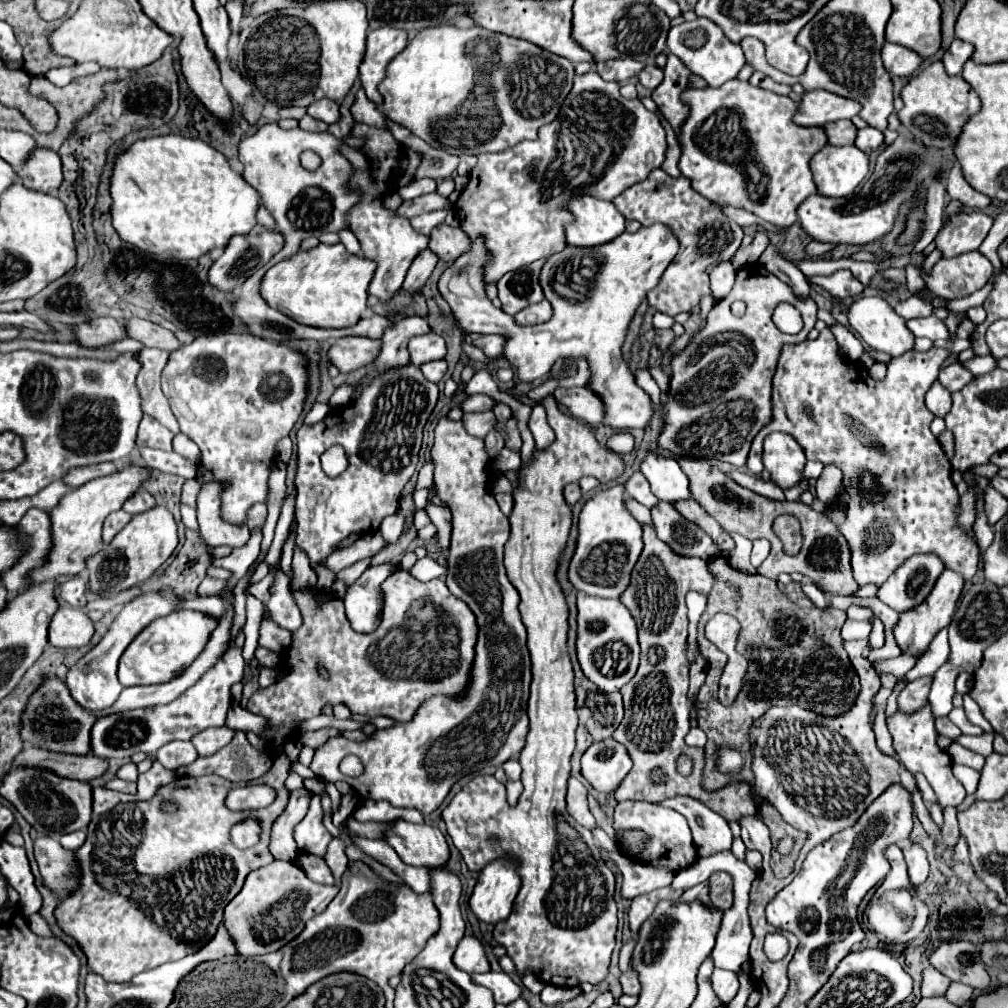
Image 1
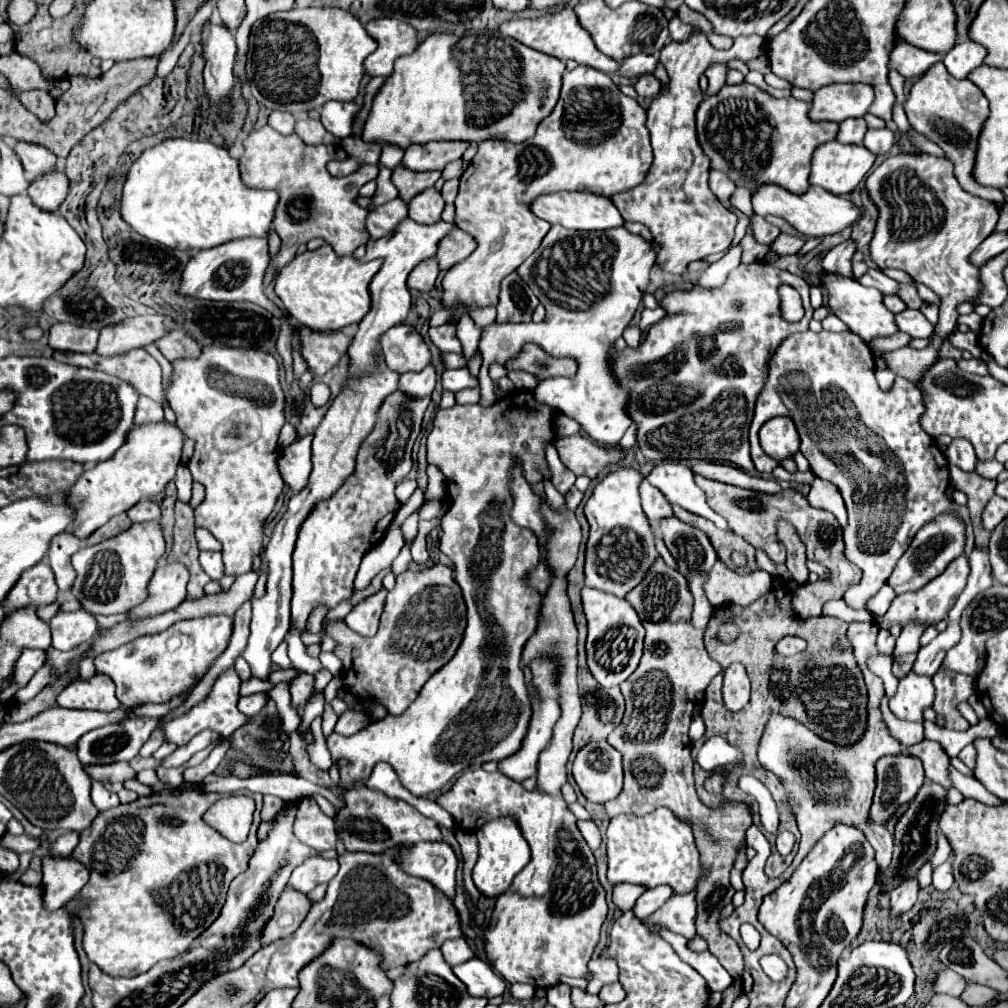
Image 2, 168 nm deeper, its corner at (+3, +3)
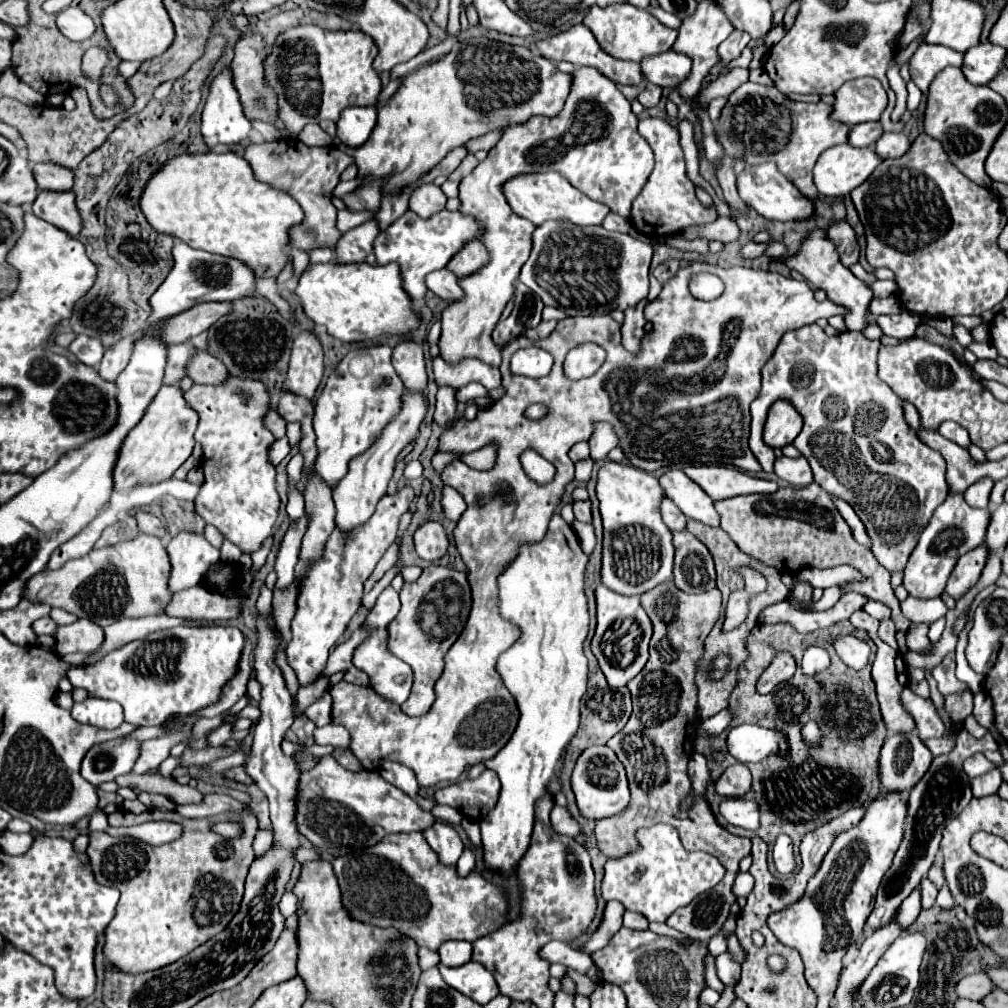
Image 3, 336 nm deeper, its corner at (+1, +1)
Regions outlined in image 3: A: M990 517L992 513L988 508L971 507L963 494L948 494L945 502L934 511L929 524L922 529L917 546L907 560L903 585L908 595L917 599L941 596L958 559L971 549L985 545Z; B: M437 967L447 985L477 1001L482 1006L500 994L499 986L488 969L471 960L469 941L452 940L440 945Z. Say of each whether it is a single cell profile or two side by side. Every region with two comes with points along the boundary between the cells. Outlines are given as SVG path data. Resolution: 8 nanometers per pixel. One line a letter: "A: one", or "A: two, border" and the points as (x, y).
A: one
B: two, border (472, 960), (468, 960), (458, 966), (447, 966), (439, 963)

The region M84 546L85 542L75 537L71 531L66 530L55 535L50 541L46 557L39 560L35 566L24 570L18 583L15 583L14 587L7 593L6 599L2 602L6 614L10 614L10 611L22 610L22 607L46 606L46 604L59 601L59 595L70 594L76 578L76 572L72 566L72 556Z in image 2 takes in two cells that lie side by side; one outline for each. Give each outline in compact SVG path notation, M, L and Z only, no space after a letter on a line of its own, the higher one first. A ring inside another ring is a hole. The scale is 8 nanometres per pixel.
M68 530L58 533L51 539L46 557L54 573L59 595L70 594L76 578L72 556L84 546L85 542Z
M44 557L22 572L2 605L6 614L10 614L10 611L22 610L22 607L39 608L54 601L59 601L57 582L48 558Z

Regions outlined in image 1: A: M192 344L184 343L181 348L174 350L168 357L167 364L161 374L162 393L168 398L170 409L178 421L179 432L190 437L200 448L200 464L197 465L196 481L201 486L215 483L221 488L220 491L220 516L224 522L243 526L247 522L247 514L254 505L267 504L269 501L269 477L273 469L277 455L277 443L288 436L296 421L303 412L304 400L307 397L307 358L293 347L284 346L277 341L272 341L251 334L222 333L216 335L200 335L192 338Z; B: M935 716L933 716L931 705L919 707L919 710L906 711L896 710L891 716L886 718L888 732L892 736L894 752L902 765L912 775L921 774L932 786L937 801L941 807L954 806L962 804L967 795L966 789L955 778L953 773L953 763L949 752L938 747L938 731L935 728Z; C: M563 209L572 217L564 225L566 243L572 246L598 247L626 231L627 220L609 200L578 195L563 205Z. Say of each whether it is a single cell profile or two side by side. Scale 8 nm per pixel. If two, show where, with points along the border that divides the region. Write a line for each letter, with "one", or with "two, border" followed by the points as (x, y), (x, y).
A: one
B: one
C: one

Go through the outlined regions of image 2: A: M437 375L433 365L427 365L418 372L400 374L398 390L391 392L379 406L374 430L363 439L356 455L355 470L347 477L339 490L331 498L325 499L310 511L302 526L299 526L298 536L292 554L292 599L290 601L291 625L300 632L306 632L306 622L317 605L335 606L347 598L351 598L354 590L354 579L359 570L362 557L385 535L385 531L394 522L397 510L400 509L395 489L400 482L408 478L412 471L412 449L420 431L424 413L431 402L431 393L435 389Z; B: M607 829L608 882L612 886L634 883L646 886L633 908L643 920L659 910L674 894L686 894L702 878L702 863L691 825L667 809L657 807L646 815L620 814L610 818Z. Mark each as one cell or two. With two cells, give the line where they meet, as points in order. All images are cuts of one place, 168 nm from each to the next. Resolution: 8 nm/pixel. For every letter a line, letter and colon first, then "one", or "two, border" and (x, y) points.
A: two, border (398, 390), (408, 393), (413, 397), (429, 395)
B: two, border (648, 889), (656, 885), (667, 884), (674, 893)

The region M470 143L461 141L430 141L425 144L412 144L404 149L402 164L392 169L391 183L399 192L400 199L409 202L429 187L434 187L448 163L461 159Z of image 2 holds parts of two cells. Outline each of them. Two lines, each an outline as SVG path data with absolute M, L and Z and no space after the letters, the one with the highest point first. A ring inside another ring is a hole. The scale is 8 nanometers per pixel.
M461 141L412 144L404 149L402 165L415 172L443 171L448 163L461 159L469 145Z
M400 164L392 169L391 183L399 192L400 199L409 202L429 187L434 187L442 171L415 172Z

